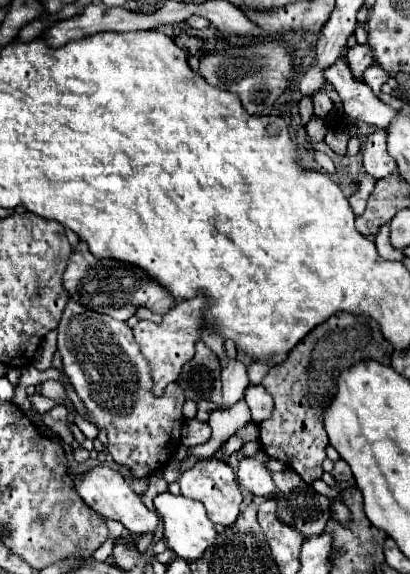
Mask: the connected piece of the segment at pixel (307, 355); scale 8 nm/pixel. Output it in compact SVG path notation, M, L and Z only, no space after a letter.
M338 313L326 323L310 331L298 347L294 347L288 359L272 367L262 381L262 387L274 399L272 417L260 423L260 447L262 451L292 467L306 483L314 483L322 477L322 461L326 459L328 435L324 429L324 411L336 395L338 375L366 359L378 359L390 365L392 347L384 341L376 321L368 317L356 317L350 313Z

